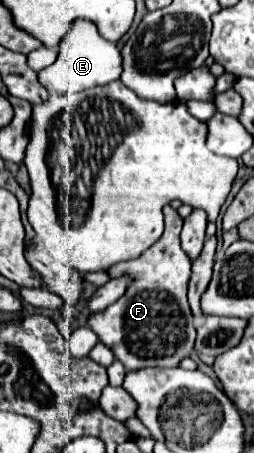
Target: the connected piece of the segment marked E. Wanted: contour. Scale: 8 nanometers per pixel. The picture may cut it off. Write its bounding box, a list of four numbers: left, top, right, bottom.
[38,20,120,92]

